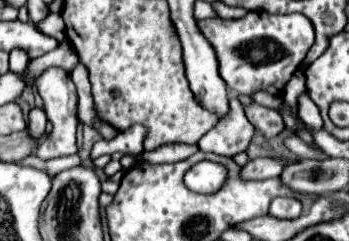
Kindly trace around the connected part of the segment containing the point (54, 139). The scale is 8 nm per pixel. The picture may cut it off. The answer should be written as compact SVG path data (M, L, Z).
M52 66L52 68L44 70L36 78L36 88L38 88L38 94L44 100L44 110L48 114L48 120L54 124L54 130L50 132L50 136L36 148L36 156L40 160L52 160L52 158L60 158L60 156L70 156L78 153L76 144L76 126L78 126L76 106L78 106L78 94L76 94L76 86L74 86L70 74L64 68Z

